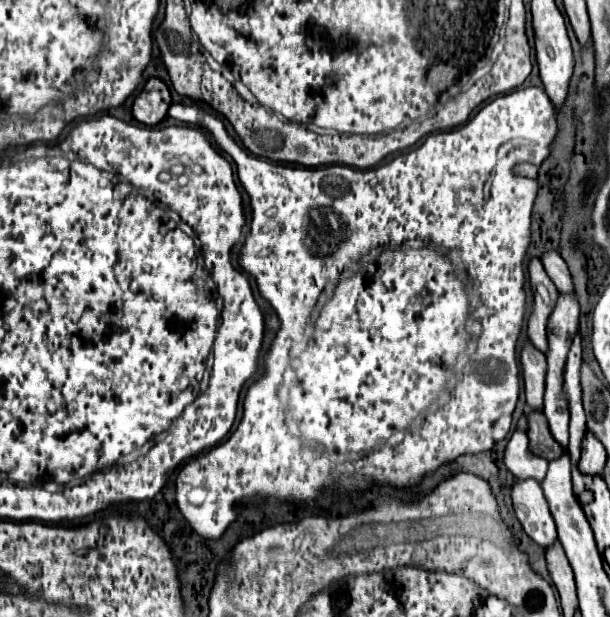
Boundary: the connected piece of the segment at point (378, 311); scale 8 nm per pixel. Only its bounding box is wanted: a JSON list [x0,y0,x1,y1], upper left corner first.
[168,86,556,538]

